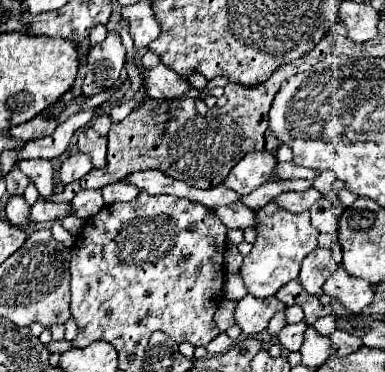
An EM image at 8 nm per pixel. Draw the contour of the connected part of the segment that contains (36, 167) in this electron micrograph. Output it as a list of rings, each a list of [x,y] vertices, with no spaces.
[[[31,160],[31,162],[21,162],[17,164],[23,174],[31,178],[31,182],[37,186],[41,198],[51,198],[55,194],[55,168],[51,162],[43,160]]]

